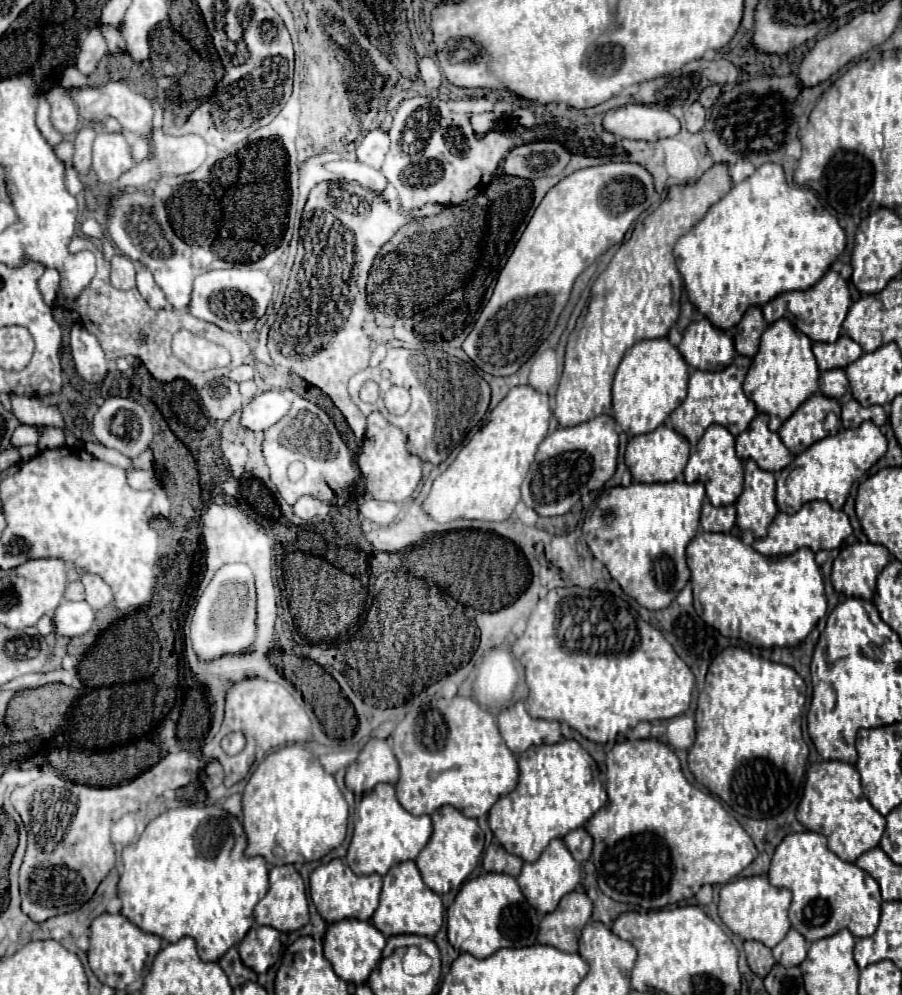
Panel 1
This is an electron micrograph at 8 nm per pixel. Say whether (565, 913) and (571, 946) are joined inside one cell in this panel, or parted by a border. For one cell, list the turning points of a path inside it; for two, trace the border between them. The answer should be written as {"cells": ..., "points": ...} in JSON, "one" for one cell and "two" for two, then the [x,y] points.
{"cells":"one","points":[[573,930]]}

